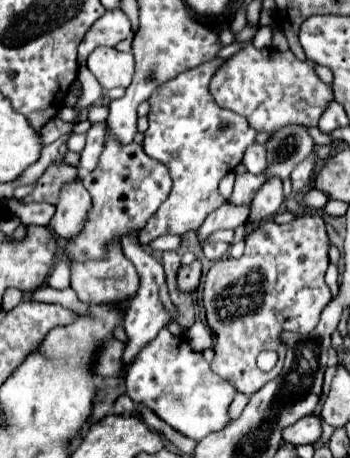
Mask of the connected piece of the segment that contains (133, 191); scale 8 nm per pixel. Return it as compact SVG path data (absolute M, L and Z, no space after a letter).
M107 134L105 150L97 168L83 176L81 182L89 190L93 206L89 210L83 232L65 248L65 254L71 260L101 258L107 242L111 242L113 238L121 238L123 234L133 230L139 232L171 190L169 170L163 166L163 162L149 158L145 150L141 150L141 146L137 144L119 144L111 134Z

